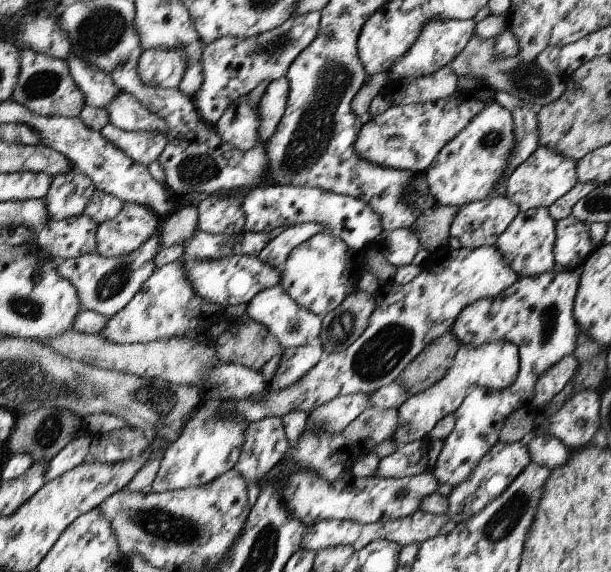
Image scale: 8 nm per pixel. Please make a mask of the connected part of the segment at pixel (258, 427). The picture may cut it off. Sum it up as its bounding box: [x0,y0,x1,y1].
[235,417,288,483]

